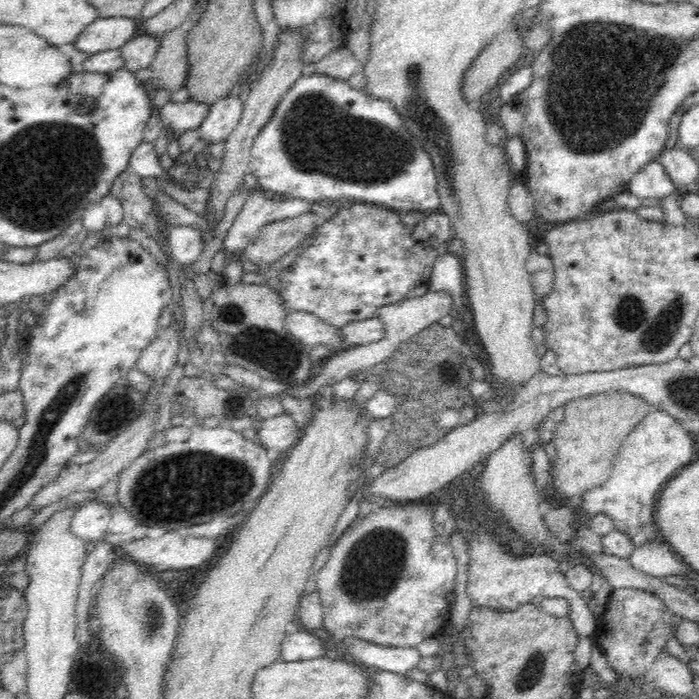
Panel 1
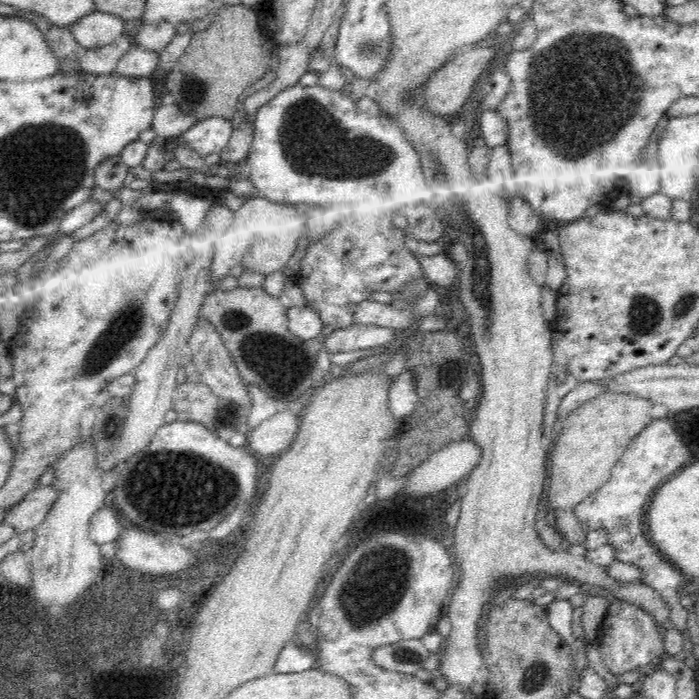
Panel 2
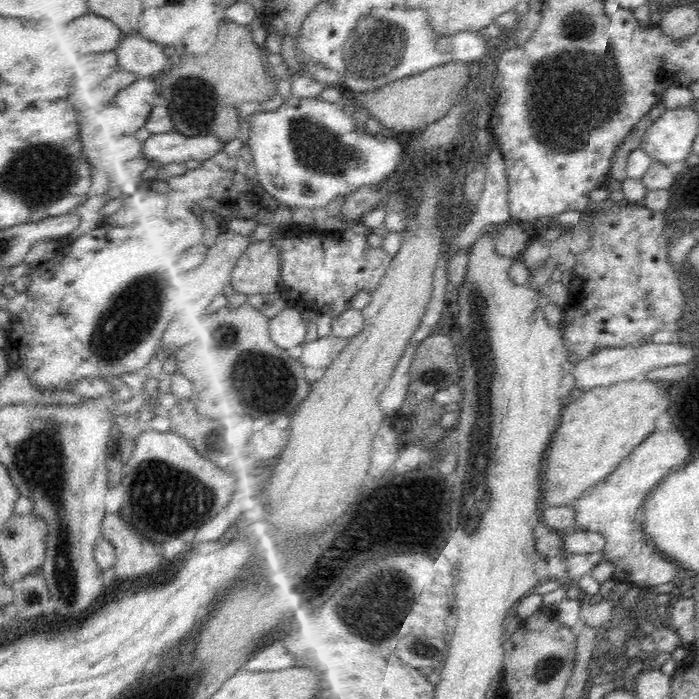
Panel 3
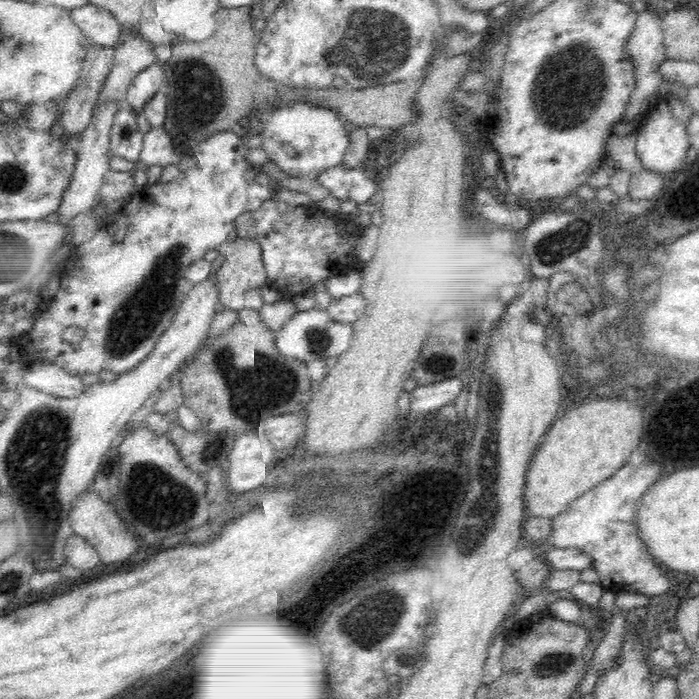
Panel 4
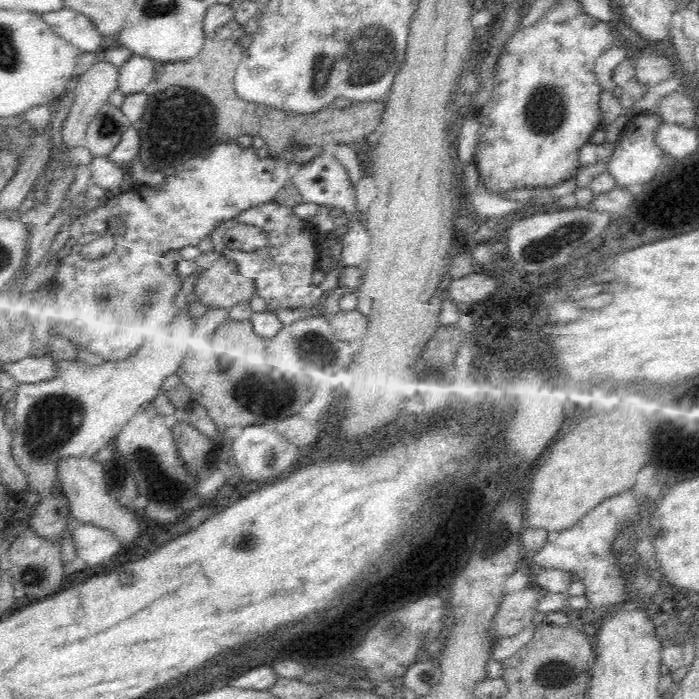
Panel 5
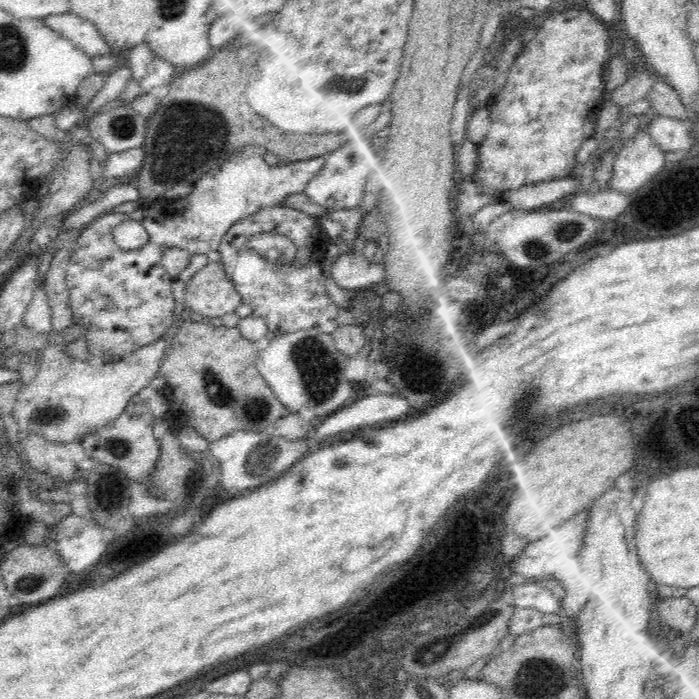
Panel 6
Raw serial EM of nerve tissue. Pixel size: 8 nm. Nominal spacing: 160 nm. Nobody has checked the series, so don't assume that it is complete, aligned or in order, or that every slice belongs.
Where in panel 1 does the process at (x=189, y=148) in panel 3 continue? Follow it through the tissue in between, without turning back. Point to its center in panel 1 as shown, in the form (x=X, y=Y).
(x=224, y=115)

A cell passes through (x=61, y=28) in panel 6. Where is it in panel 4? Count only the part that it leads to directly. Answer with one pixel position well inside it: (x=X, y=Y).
(x=96, y=23)

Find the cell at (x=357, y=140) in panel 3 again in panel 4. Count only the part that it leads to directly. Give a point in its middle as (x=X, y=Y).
(x=303, y=140)

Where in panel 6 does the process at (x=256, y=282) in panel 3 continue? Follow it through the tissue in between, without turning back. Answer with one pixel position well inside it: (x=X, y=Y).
(x=210, y=294)

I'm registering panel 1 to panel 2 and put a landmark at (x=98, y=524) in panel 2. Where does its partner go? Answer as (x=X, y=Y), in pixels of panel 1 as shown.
(x=90, y=523)

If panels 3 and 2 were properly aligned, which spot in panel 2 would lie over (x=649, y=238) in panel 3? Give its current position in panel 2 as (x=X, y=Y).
(x=657, y=252)

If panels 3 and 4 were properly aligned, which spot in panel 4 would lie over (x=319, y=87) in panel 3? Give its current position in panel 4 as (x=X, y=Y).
(x=318, y=73)

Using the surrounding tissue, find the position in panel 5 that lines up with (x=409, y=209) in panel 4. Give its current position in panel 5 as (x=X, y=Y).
(x=396, y=219)

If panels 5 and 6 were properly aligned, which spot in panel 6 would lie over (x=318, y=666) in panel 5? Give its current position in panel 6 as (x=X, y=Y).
(x=309, y=668)

